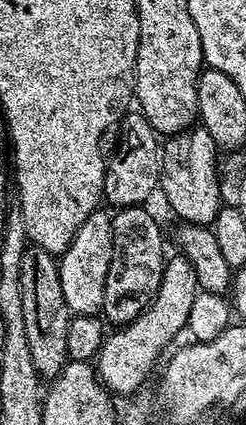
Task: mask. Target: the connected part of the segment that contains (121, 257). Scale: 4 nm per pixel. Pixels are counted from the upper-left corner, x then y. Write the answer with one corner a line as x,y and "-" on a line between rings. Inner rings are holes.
145,206
141,207
123,207
121,210
117,212
116,218
113,220
113,225
114,225
114,241
115,244
122,245
122,243
142,243
138,247
138,251
133,251
132,248
130,247
122,247
119,246
113,253
112,253
112,265
108,269
108,281
104,281
104,297
103,297
103,303
101,307
101,314
103,315
103,318
109,323
109,321
112,323
111,326
114,327
121,327
123,325
129,324
131,321
135,320
143,310
148,306
148,304
151,302
153,296
157,293
158,286
161,283
162,279
162,270
163,270
163,260
160,259
150,259
150,247
146,243
154,243
157,241
158,238
161,237
162,231
160,228
157,227
156,224
153,223
152,220
150,220
150,215
148,212
146,212
147,208

